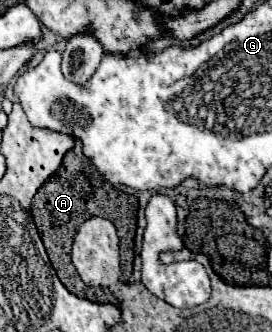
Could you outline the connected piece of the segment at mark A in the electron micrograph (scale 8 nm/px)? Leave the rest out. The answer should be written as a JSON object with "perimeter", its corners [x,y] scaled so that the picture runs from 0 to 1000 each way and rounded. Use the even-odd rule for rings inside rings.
{"perimeter":[[[276,422],[276,440],[239,464],[217,512],[136,572],[121,614],[114,614],[114,651],[129,663],[129,681],[143,693],[151,723],[165,735],[180,783],[195,795],[217,843],[239,855],[239,867],[261,886],[305,892],[305,898],[342,898],[349,910],[430,916],[423,892],[401,873],[386,873],[386,867],[342,873],[290,837],[276,801],[261,795],[261,735],[268,735],[268,711],[283,705],[283,687],[305,675],[305,663],[320,663],[327,651],[379,651],[423,675],[430,705],[445,717],[445,759],[489,759],[496,633],[504,633],[504,614],[482,602],[482,590],[415,566],[364,524],[349,494],[305,464],[298,428]]]}

